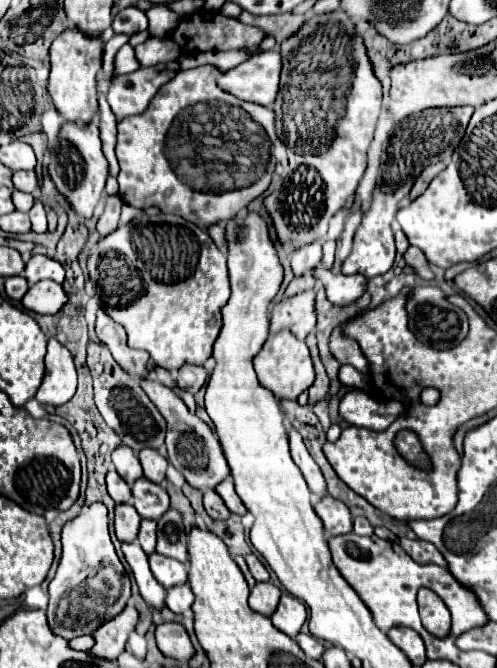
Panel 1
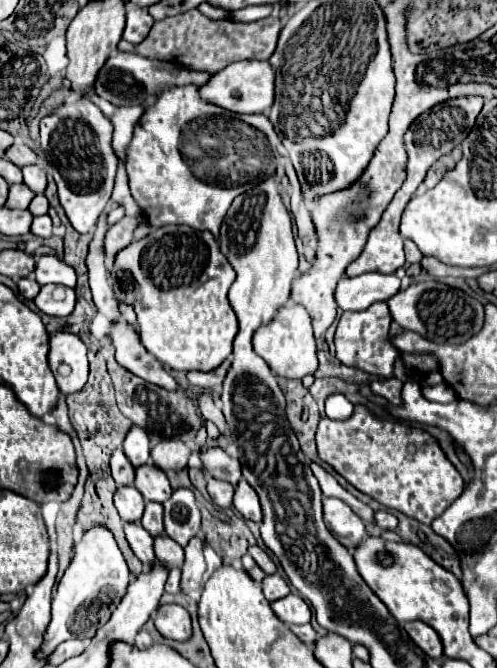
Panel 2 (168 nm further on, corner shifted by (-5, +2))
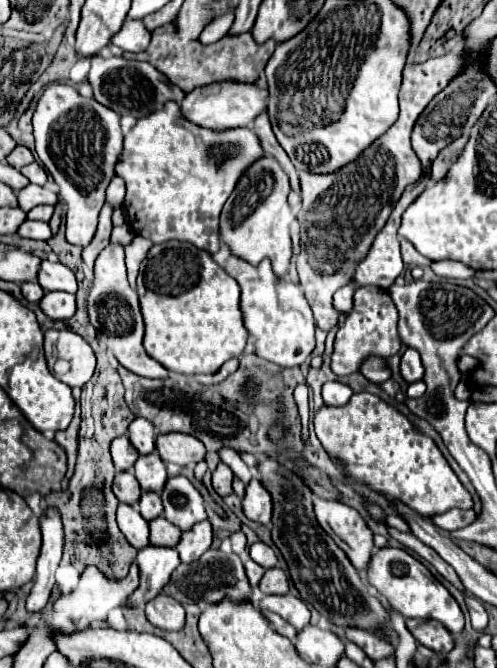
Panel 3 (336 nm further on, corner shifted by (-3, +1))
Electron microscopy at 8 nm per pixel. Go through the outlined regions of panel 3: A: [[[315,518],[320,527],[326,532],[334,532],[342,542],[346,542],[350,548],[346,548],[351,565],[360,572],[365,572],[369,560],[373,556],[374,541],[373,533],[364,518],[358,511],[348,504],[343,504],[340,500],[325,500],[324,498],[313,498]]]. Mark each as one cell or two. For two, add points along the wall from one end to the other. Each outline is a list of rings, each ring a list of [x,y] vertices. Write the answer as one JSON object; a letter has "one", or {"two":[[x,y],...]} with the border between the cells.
{"A":"one"}

